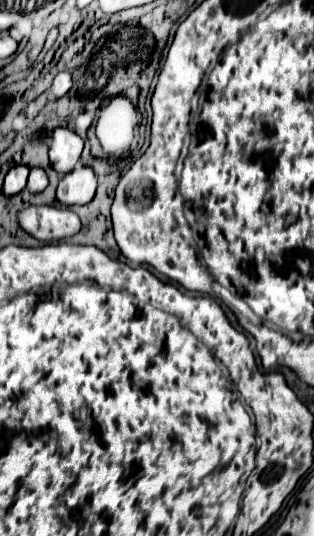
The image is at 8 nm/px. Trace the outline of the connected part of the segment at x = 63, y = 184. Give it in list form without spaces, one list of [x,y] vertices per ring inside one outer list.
[[[77,166],[73,172],[65,174],[57,188],[57,200],[65,206],[89,204],[97,188],[97,176],[87,166]]]

